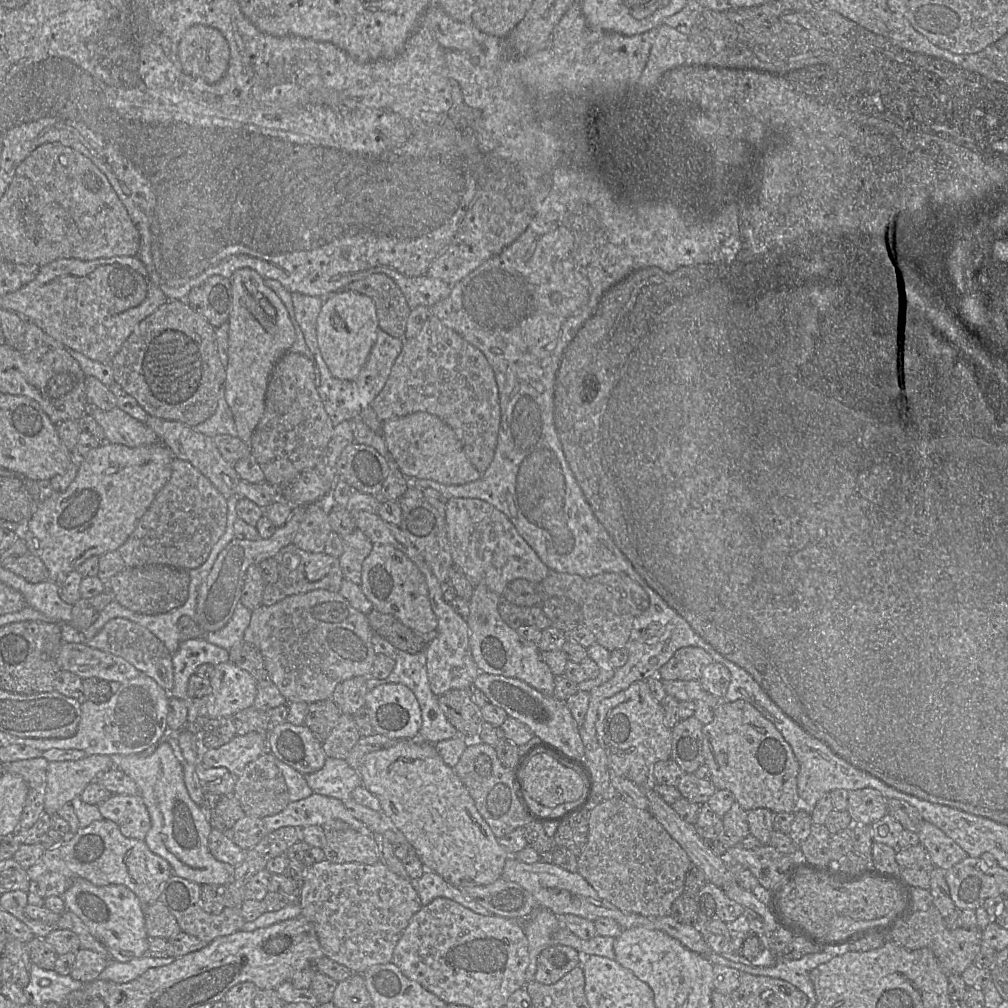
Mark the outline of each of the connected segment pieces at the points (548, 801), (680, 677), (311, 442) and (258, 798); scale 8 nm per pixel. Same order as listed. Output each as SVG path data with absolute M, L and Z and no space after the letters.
M547 754L534 755L520 778L528 795L550 809L578 800L583 792L580 774Z
M688 646L679 649L658 671L662 681L699 681L703 670L715 662L702 648Z
M288 351L271 372L264 414L249 441L250 452L261 467L265 482L281 489L288 487L304 470L315 469L333 430L315 386L312 362L302 354Z
M270 751L245 767L237 778L234 792L245 814L252 817L275 815L290 802L286 781Z

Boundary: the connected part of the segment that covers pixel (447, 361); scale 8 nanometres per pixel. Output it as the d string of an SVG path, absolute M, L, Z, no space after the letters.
M430 315L417 336L404 339L390 375L371 405L381 422L415 412L439 417L454 430L480 473L487 470L494 458L501 412L493 369L480 350L434 315Z

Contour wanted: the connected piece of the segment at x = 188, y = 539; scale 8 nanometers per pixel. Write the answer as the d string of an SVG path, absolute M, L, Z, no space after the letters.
M173 457L171 469L170 479L158 492L133 533L118 549L127 567L166 565L188 571L196 569L207 560L213 546L225 533L227 498L190 462Z

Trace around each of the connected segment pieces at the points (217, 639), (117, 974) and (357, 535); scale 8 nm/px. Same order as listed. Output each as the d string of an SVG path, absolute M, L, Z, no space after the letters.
M239 601L228 623L218 631L204 633L204 638L214 645L230 650L236 644L244 642L244 632L249 626L251 613Z
M145 955L125 963L111 960L104 971L100 973L98 979L110 980L119 984L127 983L136 979L148 969L169 965L175 959L175 957L155 958Z
M358 528L342 538L343 553L339 557L343 578L361 585L362 564L370 554L373 543Z

